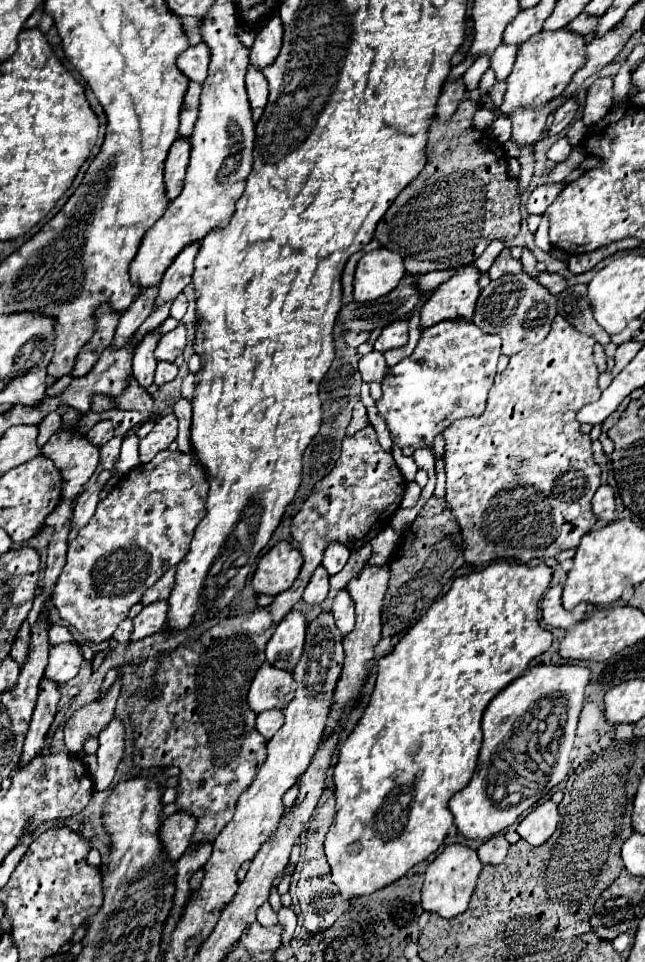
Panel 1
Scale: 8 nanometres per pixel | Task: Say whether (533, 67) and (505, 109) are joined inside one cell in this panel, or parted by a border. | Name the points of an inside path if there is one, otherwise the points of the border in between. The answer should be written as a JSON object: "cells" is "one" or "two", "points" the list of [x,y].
{"cells":"one","points":[[517,88]]}

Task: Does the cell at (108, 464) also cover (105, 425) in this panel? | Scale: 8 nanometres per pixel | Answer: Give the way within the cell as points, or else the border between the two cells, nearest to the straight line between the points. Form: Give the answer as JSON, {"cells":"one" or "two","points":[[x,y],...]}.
{"cells":"two","points":[[99,449],[101,446],[103,446],[103,444],[107,444],[107,442],[110,442],[115,436]]}

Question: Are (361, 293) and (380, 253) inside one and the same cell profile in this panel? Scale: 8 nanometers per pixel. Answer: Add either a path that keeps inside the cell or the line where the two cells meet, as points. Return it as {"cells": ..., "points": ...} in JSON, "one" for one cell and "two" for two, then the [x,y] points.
{"cells":"one","points":[[362,293]]}

